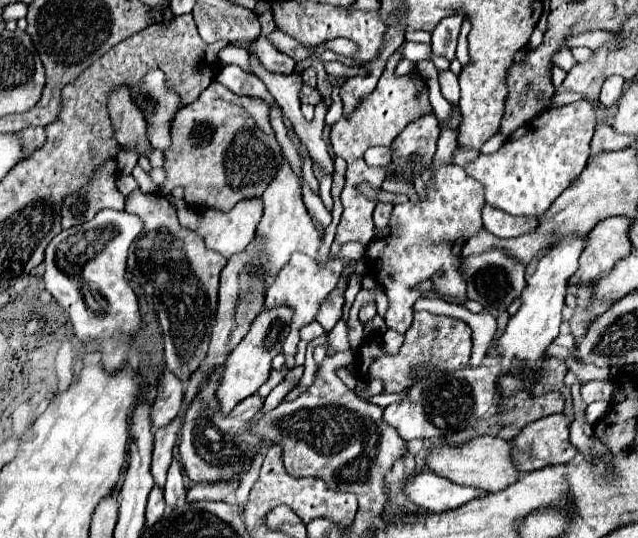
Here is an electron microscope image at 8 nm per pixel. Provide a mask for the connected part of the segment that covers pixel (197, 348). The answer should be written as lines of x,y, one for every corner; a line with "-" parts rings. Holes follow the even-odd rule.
134,191
126,197
126,211
136,213
144,221
144,231
130,247
128,269
132,269
134,277
144,277
146,291
154,297
154,309
158,311
164,333
166,367
186,383
208,351
208,335
216,319
218,279
226,257
206,249
204,239
182,227
174,205
160,193
144,195
142,191
-
176,271
184,271
184,275
176,275

